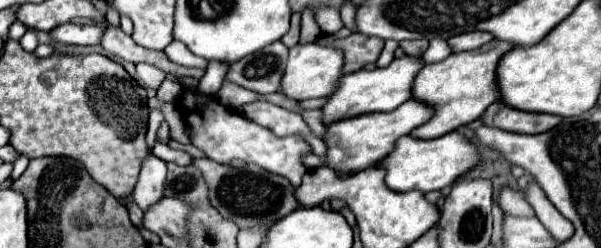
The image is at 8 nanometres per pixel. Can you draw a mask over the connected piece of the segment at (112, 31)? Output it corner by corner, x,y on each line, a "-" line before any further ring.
106,25
100,45
118,55
124,61
132,61
132,63
152,63
158,69
162,69
164,73
176,73
176,75
188,75
188,77
196,77
200,79
204,75
204,69
198,67
184,67
178,63
172,63
164,51
156,51
156,49
146,49
134,43
134,39
130,35
126,35
120,27
114,25

